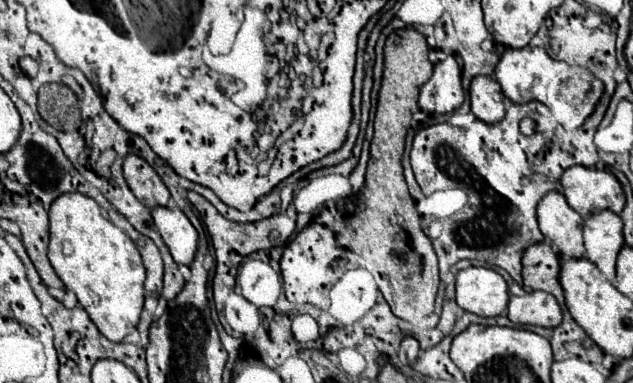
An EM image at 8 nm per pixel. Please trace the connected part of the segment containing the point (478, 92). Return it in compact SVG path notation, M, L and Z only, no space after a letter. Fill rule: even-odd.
M490 76L472 78L470 102L474 116L488 124L496 124L504 118L504 94L500 84Z

